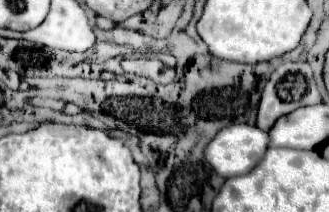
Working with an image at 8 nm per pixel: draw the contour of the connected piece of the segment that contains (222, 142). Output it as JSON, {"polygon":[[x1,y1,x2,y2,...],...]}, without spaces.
{"polygon":[[231,124,223,128,207,146,207,162,223,176,241,176,251,172,269,146,269,134,251,124]]}

